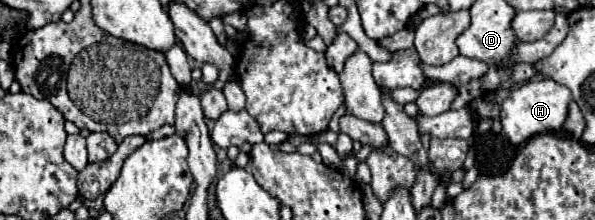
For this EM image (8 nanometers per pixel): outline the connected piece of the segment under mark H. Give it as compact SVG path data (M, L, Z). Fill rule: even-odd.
M541 80L541 82L529 82L509 94L509 98L501 104L501 124L503 134L513 146L525 144L529 138L545 132L557 132L563 128L571 104L571 92L557 84L555 80Z

